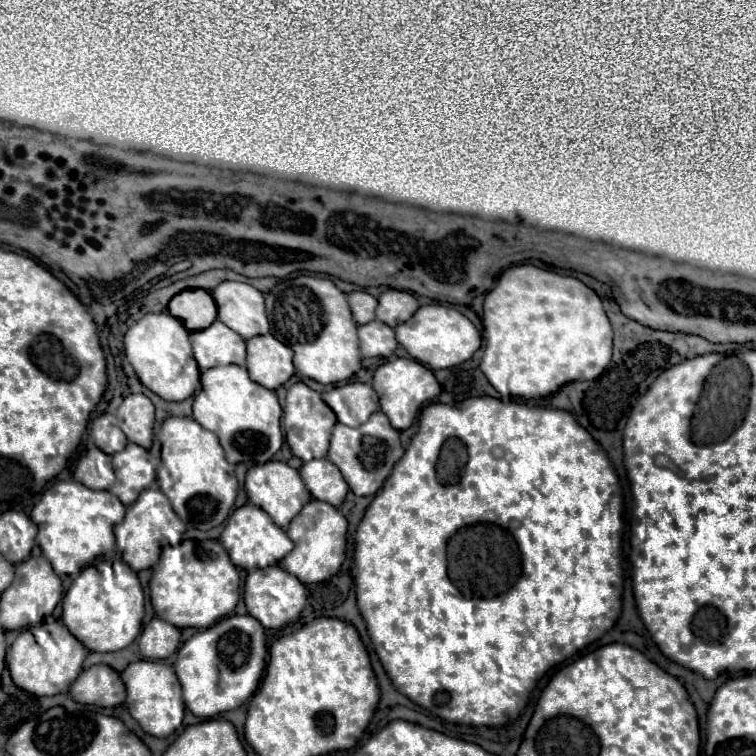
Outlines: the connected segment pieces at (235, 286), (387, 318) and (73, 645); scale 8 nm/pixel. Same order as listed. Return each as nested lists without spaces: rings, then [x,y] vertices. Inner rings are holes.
[[[224,281],[212,297],[218,307],[218,319],[244,339],[268,335],[270,323],[264,311],[264,295],[248,283]]]
[[[388,289],[378,297],[378,309],[376,319],[388,323],[390,327],[398,327],[400,323],[406,323],[418,309],[418,301],[408,291]]]
[[[49,615],[48,619],[44,619],[40,624],[31,627],[30,631],[22,631],[16,637],[16,641],[12,643],[12,647],[10,647],[8,671],[12,675],[12,681],[20,689],[24,689],[24,691],[32,693],[32,695],[38,695],[38,697],[40,695],[66,693],[68,687],[72,685],[72,679],[76,679],[76,675],[78,675],[78,671],[80,671],[80,667],[82,667],[88,651],[62,625],[62,621],[56,619],[54,616]],[[34,638],[36,641],[34,641]],[[44,659],[46,659],[46,665],[48,666],[42,665]]]

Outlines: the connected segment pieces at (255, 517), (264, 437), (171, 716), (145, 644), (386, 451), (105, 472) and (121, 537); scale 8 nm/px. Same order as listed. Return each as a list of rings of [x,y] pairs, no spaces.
[[[246,503],[246,505],[238,507],[230,515],[220,539],[222,539],[224,549],[230,555],[232,563],[238,569],[244,569],[244,571],[254,571],[254,569],[264,569],[264,567],[276,565],[294,547],[294,543],[288,539],[288,535],[272,523],[270,515],[260,511],[260,507],[256,507],[252,503]]]
[[[226,365],[202,373],[202,389],[194,397],[194,419],[218,435],[228,463],[266,463],[284,443],[280,417],[276,393],[254,383],[244,367]]]
[[[144,659],[144,661],[130,663],[126,671],[122,673],[122,679],[126,683],[128,711],[146,733],[154,737],[170,737],[178,727],[182,726],[184,699],[182,699],[182,687],[174,673],[174,667],[170,667],[162,660],[146,661]]]
[[[154,617],[144,627],[138,645],[146,659],[166,659],[180,645],[180,629],[172,627],[172,623],[166,623],[160,617]]]
[[[382,411],[372,413],[370,419],[360,427],[346,427],[342,423],[336,423],[328,451],[328,459],[340,469],[352,493],[358,497],[374,495],[384,485],[394,463],[402,455],[404,447],[400,443],[400,433],[388,423],[388,417]]]
[[[98,447],[90,449],[76,465],[74,479],[92,489],[110,489],[114,483],[114,473],[110,465],[110,455],[102,453]]]
[[[150,487],[140,493],[140,497],[126,509],[126,517],[120,525],[114,527],[116,546],[122,553],[122,559],[134,569],[150,569],[158,563],[160,551],[166,545],[177,545],[182,542],[186,524],[174,513],[170,499],[156,487]]]

